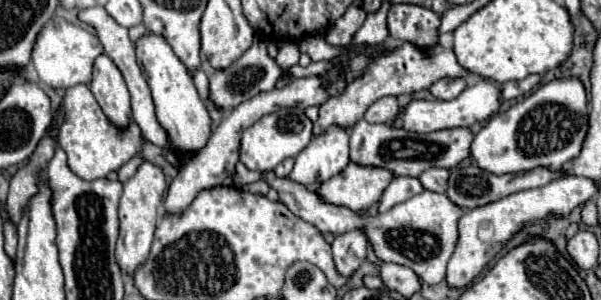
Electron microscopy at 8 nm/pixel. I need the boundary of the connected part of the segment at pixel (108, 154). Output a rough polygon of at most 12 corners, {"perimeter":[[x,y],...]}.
{"perimeter":[[87,85],[67,89],[59,147],[85,181],[135,157],[137,123],[119,133]]}

